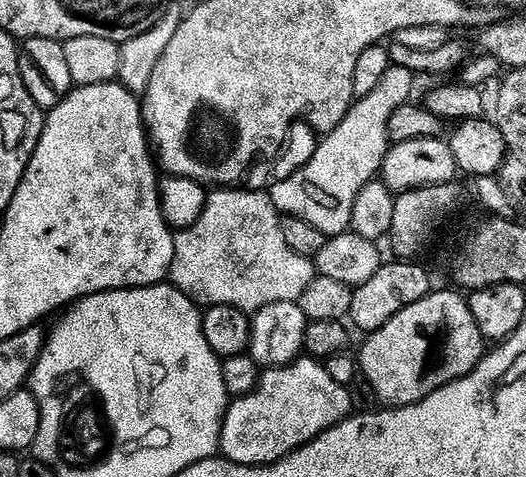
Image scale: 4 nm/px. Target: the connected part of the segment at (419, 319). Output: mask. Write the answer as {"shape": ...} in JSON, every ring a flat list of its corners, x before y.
{"shape":[[434,290,423,301,407,305,362,345,360,374,386,408,412,407,440,387,472,376,486,358,487,340,479,333,469,300,460,290,452,290]]}

